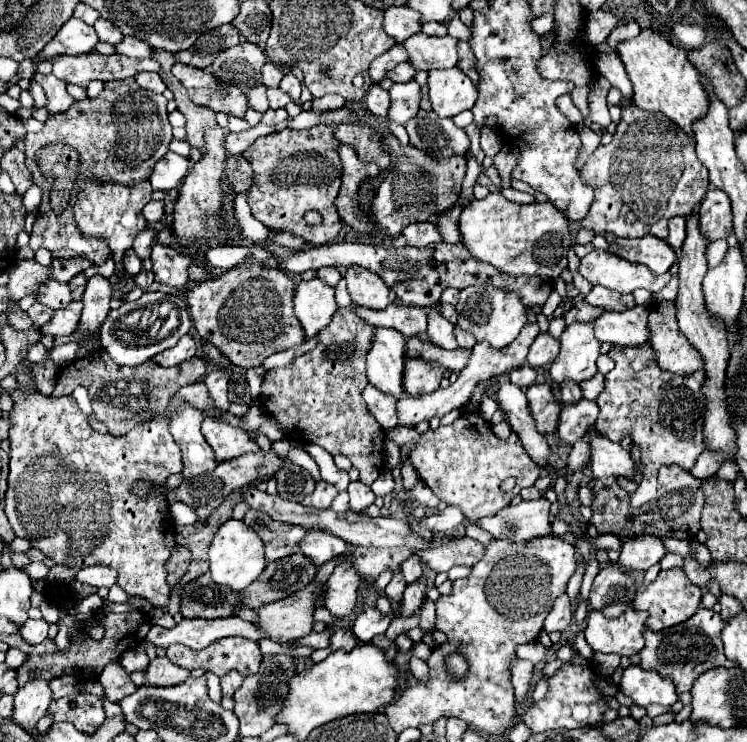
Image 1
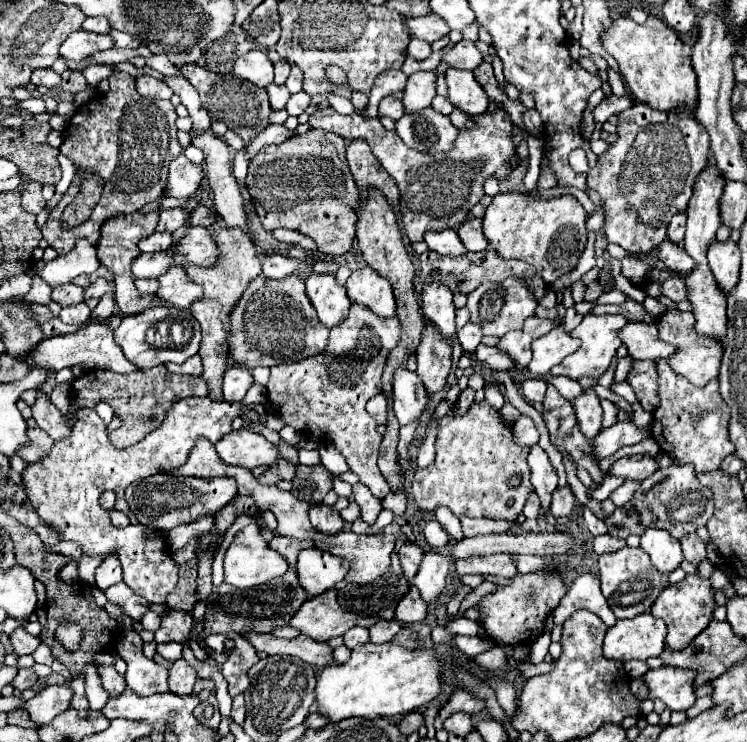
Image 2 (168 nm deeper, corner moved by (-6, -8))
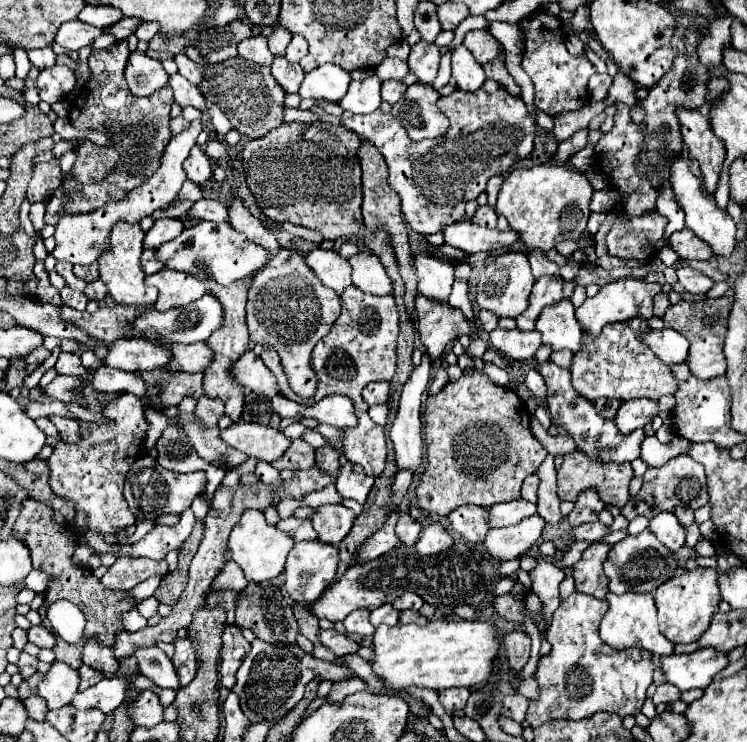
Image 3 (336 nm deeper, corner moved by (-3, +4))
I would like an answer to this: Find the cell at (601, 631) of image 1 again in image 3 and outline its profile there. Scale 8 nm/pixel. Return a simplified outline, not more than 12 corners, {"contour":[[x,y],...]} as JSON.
{"contour":[[607,594],[601,638],[613,648],[673,652],[651,594]]}

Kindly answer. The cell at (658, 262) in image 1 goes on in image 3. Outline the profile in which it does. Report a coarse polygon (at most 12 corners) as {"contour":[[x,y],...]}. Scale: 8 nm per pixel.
{"contour":[[689,228],[673,232],[669,246],[683,260],[709,260],[709,244]]}

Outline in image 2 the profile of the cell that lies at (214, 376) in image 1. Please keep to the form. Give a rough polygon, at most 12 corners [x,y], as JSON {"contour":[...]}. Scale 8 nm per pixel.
{"contour":[[244,366],[224,374],[224,400],[242,400],[254,378]]}

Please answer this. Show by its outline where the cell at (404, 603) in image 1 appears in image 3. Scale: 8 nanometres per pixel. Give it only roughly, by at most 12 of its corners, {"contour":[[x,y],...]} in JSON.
{"contour":[[441,524],[423,528],[415,550],[421,556],[449,550],[453,538]]}

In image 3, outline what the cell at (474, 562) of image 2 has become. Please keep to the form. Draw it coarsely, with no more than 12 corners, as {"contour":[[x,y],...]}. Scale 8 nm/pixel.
{"contour":[[533,514],[489,530],[495,560],[515,560],[539,540],[545,520]]}

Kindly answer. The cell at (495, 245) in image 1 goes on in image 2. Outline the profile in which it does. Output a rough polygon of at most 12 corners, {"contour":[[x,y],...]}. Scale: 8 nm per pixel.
{"contour":[[504,192],[484,234],[546,284],[576,268],[588,214],[574,196]]}

